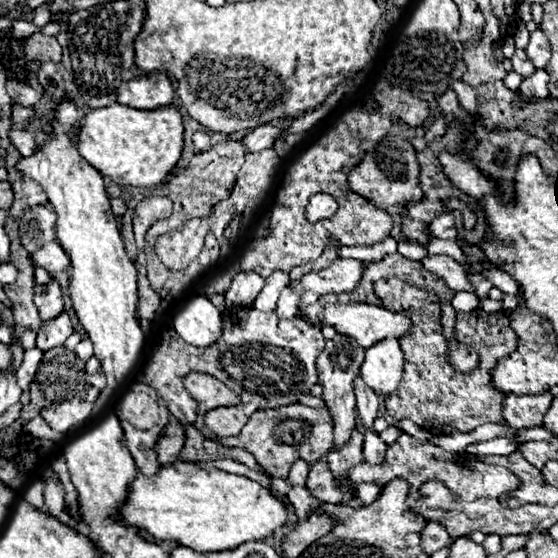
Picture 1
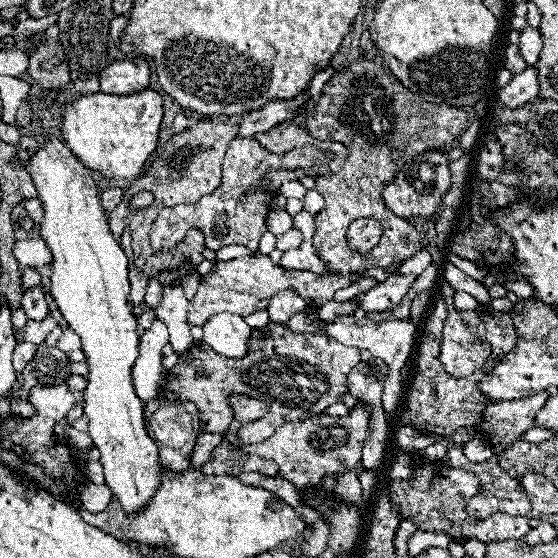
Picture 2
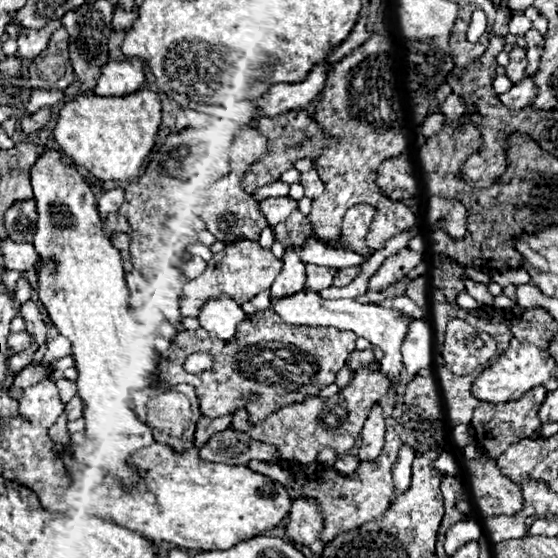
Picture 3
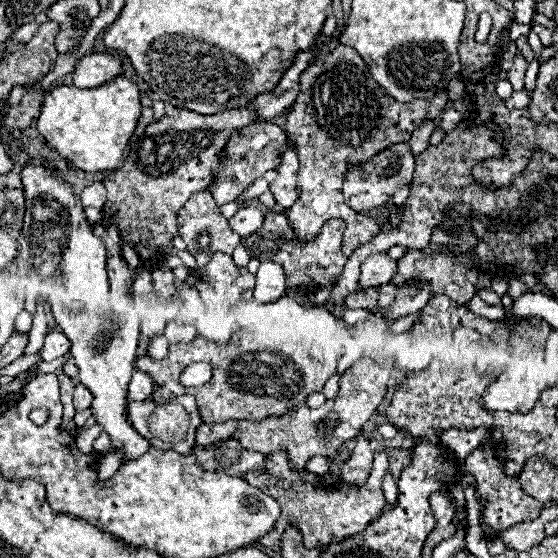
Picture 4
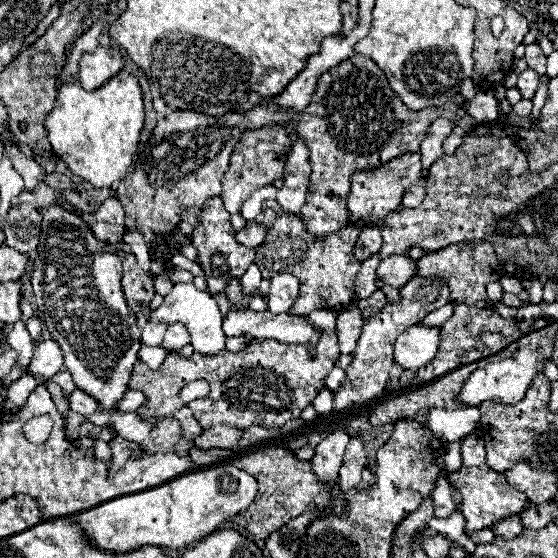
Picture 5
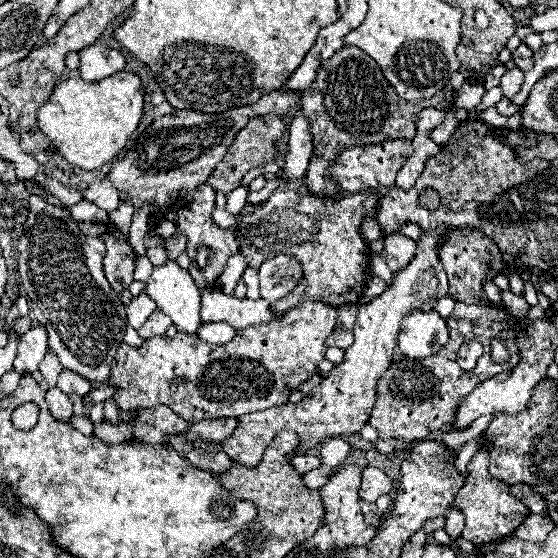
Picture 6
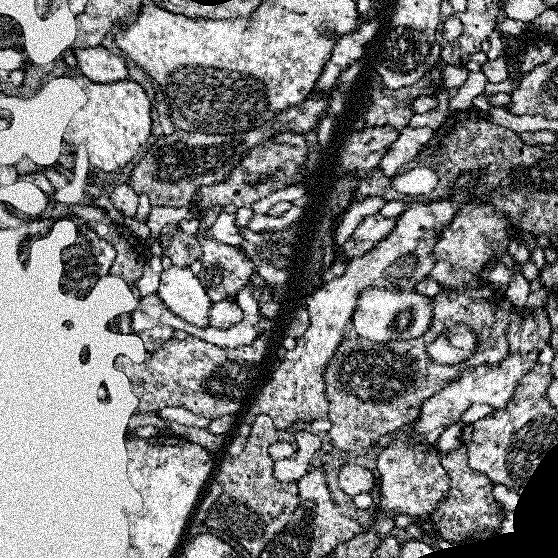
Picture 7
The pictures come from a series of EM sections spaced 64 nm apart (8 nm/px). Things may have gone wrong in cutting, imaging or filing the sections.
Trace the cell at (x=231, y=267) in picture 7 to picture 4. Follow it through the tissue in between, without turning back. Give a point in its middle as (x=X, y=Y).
(x=201, y=224)

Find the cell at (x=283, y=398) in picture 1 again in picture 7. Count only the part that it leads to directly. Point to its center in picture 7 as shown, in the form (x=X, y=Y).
(x=209, y=381)

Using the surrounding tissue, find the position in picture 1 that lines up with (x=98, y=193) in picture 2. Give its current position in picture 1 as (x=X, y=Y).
(x=107, y=199)

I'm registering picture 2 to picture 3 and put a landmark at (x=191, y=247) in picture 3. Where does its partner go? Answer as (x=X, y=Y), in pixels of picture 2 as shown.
(x=188, y=260)

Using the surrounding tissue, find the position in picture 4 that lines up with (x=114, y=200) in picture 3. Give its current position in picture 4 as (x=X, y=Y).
(x=99, y=193)

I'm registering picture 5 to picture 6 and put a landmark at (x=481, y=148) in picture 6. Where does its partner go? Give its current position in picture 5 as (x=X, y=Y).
(x=496, y=157)

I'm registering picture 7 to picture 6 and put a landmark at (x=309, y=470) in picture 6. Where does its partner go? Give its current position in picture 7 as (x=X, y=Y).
(x=285, y=456)

